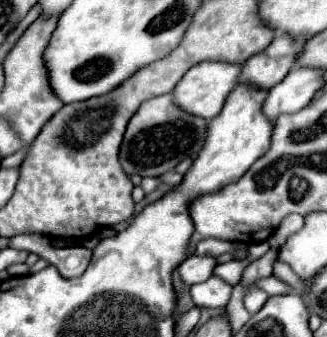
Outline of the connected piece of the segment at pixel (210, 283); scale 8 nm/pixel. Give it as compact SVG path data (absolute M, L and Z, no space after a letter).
M217 276L191 286L191 298L199 308L225 308L231 296L231 286Z

